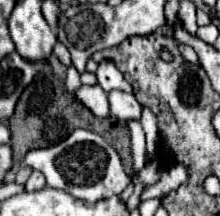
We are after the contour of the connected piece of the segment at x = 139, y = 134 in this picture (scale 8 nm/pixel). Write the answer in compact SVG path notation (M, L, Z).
M139 121L127 123L131 131L131 153L133 153L133 171L135 175L143 169L143 155L145 155L145 131Z

